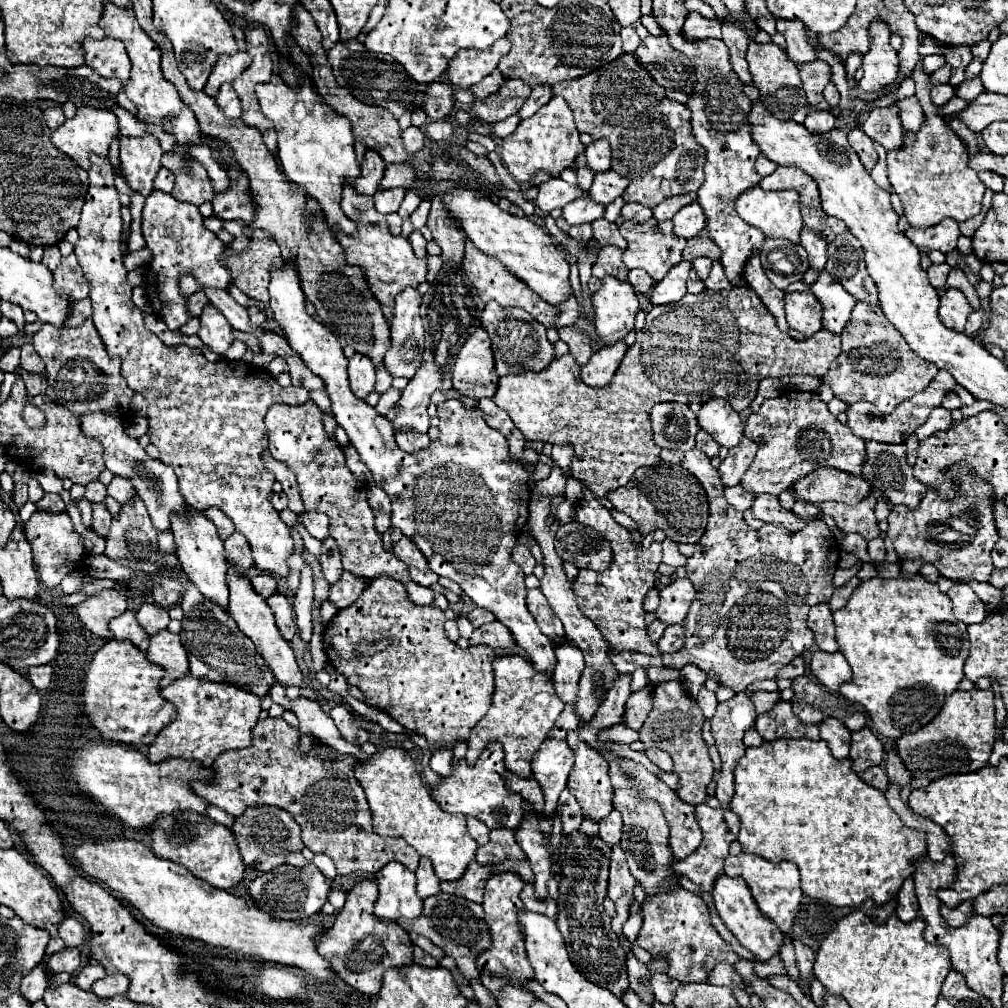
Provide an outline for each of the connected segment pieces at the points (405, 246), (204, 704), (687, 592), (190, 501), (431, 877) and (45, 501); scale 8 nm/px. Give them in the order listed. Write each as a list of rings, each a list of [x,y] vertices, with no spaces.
[[[349,183],[343,185],[343,211],[357,225],[357,231],[353,235],[343,233],[339,227],[333,227],[331,229],[335,233],[339,245],[343,247],[345,261],[349,265],[357,265],[357,267],[361,267],[365,271],[365,279],[367,279],[367,283],[369,283],[375,299],[381,305],[393,307],[395,295],[399,295],[407,285],[417,287],[419,283],[425,281],[427,259],[417,259],[407,239],[391,235],[391,231],[387,227],[385,215],[381,215],[375,209],[373,197],[355,193],[355,189]]]
[[[187,675],[161,689],[161,695],[175,705],[177,719],[161,729],[149,747],[149,761],[161,763],[171,757],[183,757],[197,759],[205,767],[211,767],[223,751],[245,749],[251,745],[251,731],[261,713],[261,699],[253,693],[247,693],[235,685],[209,683]]]
[[[683,577],[683,579],[673,579],[673,583],[669,587],[661,589],[661,603],[655,609],[655,615],[659,621],[663,621],[665,625],[681,625],[691,601],[695,599],[695,587],[693,583]]]
[[[93,155],[89,157],[91,161],[91,169],[89,169],[89,191],[87,191],[87,197],[85,197],[85,205],[81,209],[81,219],[79,219],[79,225],[77,225],[77,233],[79,233],[79,241],[75,243],[75,255],[79,259],[79,265],[89,281],[89,299],[91,299],[91,305],[93,305],[93,325],[97,329],[97,333],[101,335],[103,339],[103,345],[107,349],[107,355],[109,357],[119,357],[121,359],[121,375],[125,377],[125,381],[129,383],[129,387],[135,391],[135,393],[141,393],[147,403],[149,403],[149,409],[147,409],[147,421],[149,421],[149,439],[151,443],[159,449],[161,453],[161,461],[165,465],[171,465],[175,469],[175,475],[179,477],[179,491],[185,499],[185,503],[197,511],[207,511],[209,507],[217,507],[221,509],[233,523],[235,523],[235,531],[243,533],[251,545],[251,551],[253,551],[253,559],[255,559],[255,565],[263,571],[269,571],[273,575],[279,575],[279,577],[287,577],[289,569],[287,569],[287,557],[289,553],[293,553],[293,537],[289,533],[289,527],[281,521],[279,517],[279,511],[273,507],[271,503],[271,495],[273,495],[273,483],[275,483],[275,475],[269,473],[263,465],[263,451],[267,449],[267,427],[263,423],[265,419],[265,413],[269,411],[271,405],[275,403],[285,403],[285,405],[303,405],[307,399],[309,399],[309,391],[307,389],[299,389],[299,387],[281,387],[267,369],[263,367],[255,367],[253,363],[245,363],[245,361],[227,361],[227,359],[219,359],[215,363],[207,361],[197,349],[189,349],[187,345],[179,345],[179,347],[167,347],[155,333],[151,333],[147,327],[145,327],[145,321],[143,321],[143,313],[139,307],[133,305],[131,301],[131,285],[127,283],[127,269],[123,267],[123,253],[121,253],[121,203],[119,203],[119,193],[113,185],[115,181],[115,173],[113,173],[113,167],[109,163],[107,157],[99,157],[99,155]]]
[[[421,857],[421,863],[415,871],[417,875],[417,895],[421,899],[427,899],[431,895],[437,895],[441,889],[439,889],[439,879],[437,875],[433,873],[433,867],[431,867],[431,861],[427,857]]]
[[[45,493],[45,497],[39,501],[39,509],[49,511],[49,513],[61,513],[61,511],[65,511],[65,503],[61,501],[59,495]]]

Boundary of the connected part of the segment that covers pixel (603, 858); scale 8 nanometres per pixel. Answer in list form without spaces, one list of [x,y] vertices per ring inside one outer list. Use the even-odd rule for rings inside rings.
[[[579,831],[571,833],[569,845],[571,861],[563,875],[559,877],[559,899],[557,899],[557,927],[565,937],[565,945],[569,951],[571,963],[577,971],[595,985],[601,985],[621,997],[627,991],[627,967],[625,967],[625,951],[619,945],[611,929],[611,917],[603,909],[603,899],[607,897],[607,873],[609,873],[609,857],[611,849],[599,837],[583,837]]]

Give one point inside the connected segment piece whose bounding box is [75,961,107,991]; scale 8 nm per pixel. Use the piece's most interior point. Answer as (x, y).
(93, 971)

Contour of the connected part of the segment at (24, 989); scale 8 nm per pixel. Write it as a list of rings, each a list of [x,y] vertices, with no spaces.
[[[37,965],[27,977],[23,977],[19,993],[21,993],[21,997],[25,997],[29,1003],[35,1003],[35,1001],[39,1001],[39,999],[43,997],[45,989],[47,989],[47,983],[49,983],[49,981],[47,981],[47,977],[45,977],[45,973],[43,973],[43,967]]]

